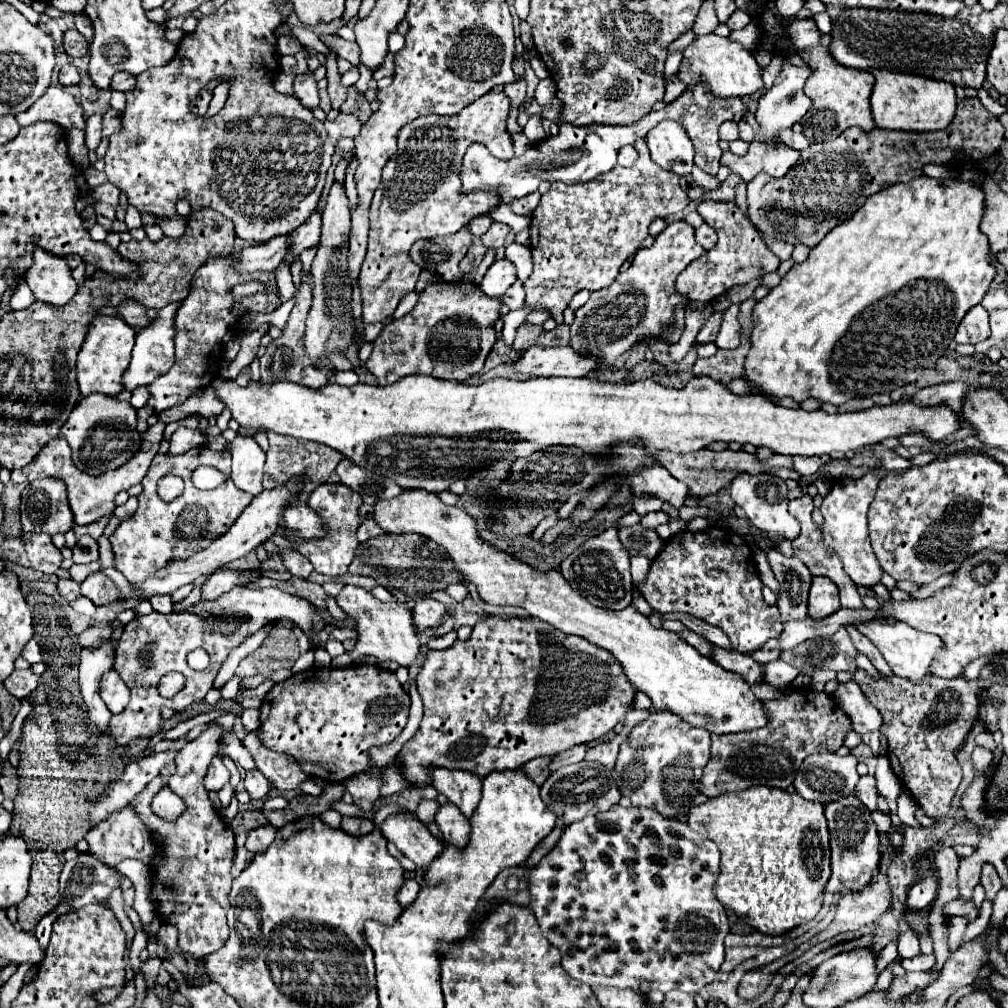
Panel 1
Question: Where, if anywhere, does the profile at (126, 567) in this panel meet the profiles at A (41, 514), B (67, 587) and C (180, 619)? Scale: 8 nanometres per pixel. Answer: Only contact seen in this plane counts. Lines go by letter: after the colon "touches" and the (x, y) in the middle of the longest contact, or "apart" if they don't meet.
A: apart
B: apart
C: apart

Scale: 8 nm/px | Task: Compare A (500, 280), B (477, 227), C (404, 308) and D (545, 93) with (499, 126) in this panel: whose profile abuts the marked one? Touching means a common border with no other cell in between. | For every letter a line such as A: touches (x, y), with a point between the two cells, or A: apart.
A: apart
B: touches (478, 216)
C: touches (400, 300)
D: apart

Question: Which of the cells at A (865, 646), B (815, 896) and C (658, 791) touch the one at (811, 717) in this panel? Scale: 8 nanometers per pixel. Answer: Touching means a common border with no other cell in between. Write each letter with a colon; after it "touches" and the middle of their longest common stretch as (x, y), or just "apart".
A: apart
B: touches (747, 787)
C: touches (706, 764)

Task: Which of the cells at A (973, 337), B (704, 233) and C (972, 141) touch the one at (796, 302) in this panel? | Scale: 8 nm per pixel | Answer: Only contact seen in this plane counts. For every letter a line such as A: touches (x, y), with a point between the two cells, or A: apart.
A: touches (961, 320)
B: apart
C: touches (863, 204)

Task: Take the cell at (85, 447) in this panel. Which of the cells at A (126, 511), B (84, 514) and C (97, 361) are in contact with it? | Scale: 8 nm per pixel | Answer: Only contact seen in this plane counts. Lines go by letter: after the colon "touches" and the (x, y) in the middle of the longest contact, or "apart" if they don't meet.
A: apart
B: touches (91, 473)
C: touches (98, 393)

